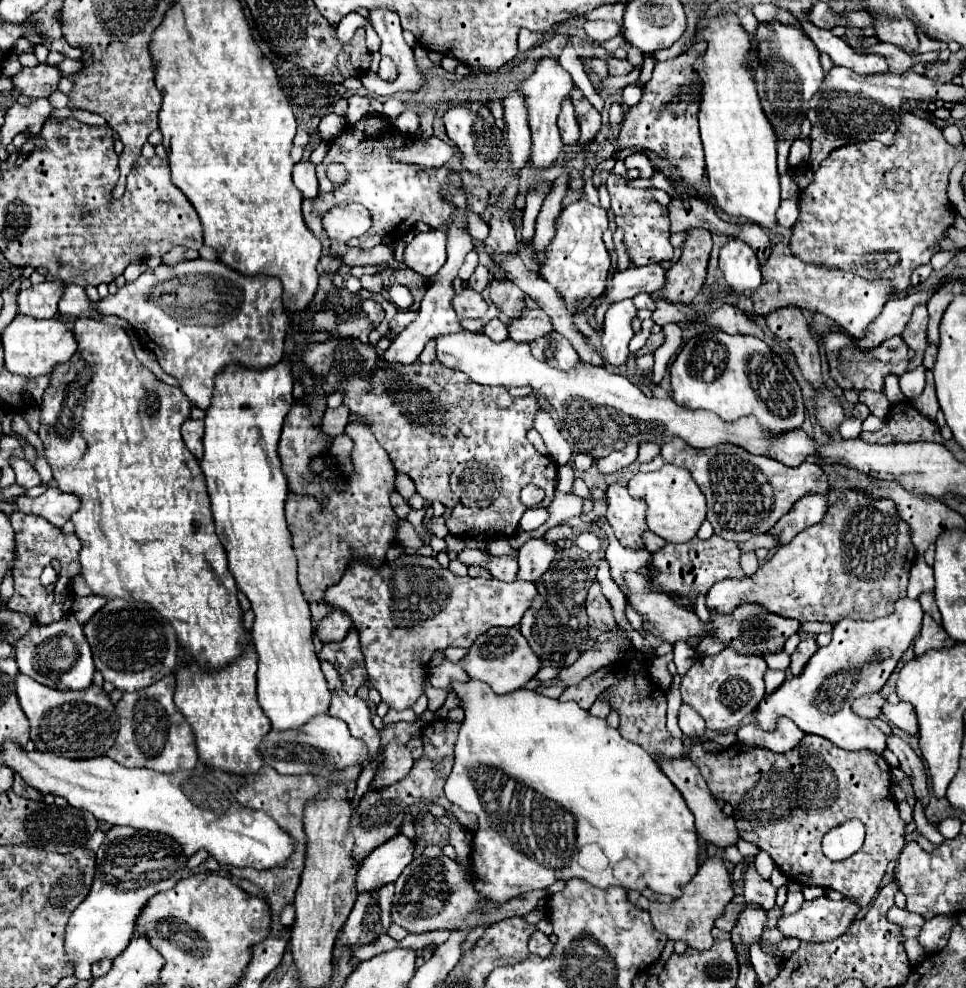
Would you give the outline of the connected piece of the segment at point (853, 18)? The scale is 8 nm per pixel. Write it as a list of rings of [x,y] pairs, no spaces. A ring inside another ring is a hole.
[[[851,11],[846,14],[845,26],[857,27],[860,29],[865,29],[865,27],[874,27],[873,19],[867,11]]]

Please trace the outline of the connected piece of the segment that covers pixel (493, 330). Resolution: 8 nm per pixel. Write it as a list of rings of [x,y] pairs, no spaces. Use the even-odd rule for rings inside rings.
[[[499,317],[491,319],[491,321],[485,325],[483,333],[485,333],[489,339],[493,339],[493,341],[505,341],[505,339],[509,337],[509,335],[507,335],[507,325],[505,325]]]

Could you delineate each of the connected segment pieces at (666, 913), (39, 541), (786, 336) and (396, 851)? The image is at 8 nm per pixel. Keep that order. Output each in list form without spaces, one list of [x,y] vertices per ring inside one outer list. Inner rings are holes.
[[[715,855],[715,857],[709,857],[699,867],[693,881],[685,887],[685,893],[671,903],[649,901],[639,891],[629,891],[627,895],[633,905],[643,907],[651,913],[651,919],[653,919],[653,925],[657,931],[665,933],[673,941],[685,941],[689,947],[701,951],[701,949],[709,949],[713,945],[711,929],[715,927],[715,919],[721,915],[721,911],[725,911],[725,905],[733,899],[735,891],[733,891],[733,883],[731,883],[731,877],[729,877],[729,871],[727,871],[723,859]]]
[[[15,511],[11,515],[11,525],[15,530],[17,563],[13,569],[13,579],[15,579],[15,593],[7,603],[7,609],[25,613],[33,619],[33,623],[53,623],[59,621],[67,615],[71,615],[73,607],[73,595],[67,595],[71,591],[71,579],[81,573],[79,567],[79,551],[81,551],[81,541],[75,535],[65,535],[61,529],[53,527],[49,521],[37,517],[37,515],[27,515],[21,511]],[[53,561],[61,561],[61,577],[57,583],[55,591],[47,591],[41,585],[41,573],[43,569]]]
[[[783,307],[767,315],[765,321],[773,335],[791,347],[801,375],[811,383],[815,391],[819,391],[823,387],[819,349],[813,335],[809,333],[803,313],[797,307]]]
[[[397,835],[397,839],[389,839],[373,851],[357,873],[357,891],[375,891],[385,883],[397,881],[401,871],[413,861],[415,841]]]

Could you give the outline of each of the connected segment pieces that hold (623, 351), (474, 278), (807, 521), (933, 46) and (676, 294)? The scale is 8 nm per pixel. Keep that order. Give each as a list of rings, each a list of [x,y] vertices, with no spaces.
[[[631,299],[613,303],[605,313],[605,329],[601,341],[601,355],[605,363],[611,367],[619,367],[629,357],[629,341],[633,339],[633,319],[637,317],[637,309]]]
[[[479,265],[479,267],[475,269],[475,273],[471,275],[471,279],[469,279],[467,285],[469,285],[473,291],[481,293],[481,291],[489,285],[489,281],[491,281],[491,273],[489,273],[489,269],[483,267],[483,265]]]
[[[811,495],[803,497],[795,503],[795,507],[783,515],[783,519],[769,531],[769,535],[777,535],[779,545],[789,543],[799,531],[819,523],[827,509],[827,495]]]
[[[917,28],[917,32],[918,32],[918,38],[919,38],[919,48],[915,51],[911,51],[908,49],[902,49],[905,52],[909,53],[909,54],[922,54],[928,51],[942,51],[948,48],[948,44],[941,42],[941,41],[937,41],[937,40],[932,40],[929,39],[921,30],[920,28]]]
[[[691,229],[679,261],[665,273],[665,285],[651,295],[653,301],[665,299],[669,303],[689,305],[705,283],[709,253],[711,233],[707,229]]]

